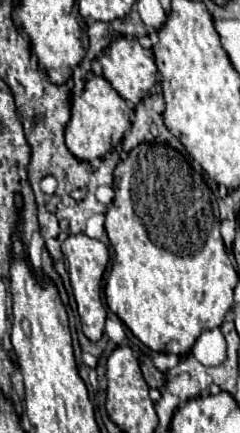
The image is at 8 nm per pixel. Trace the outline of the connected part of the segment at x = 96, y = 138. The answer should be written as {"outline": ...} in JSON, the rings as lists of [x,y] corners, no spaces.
{"outline":[[[93,75],[85,81],[85,89],[83,89],[81,97],[73,99],[71,119],[65,127],[65,143],[77,159],[93,161],[93,159],[109,153],[121,141],[121,137],[129,129],[129,125],[131,123],[129,123],[127,101],[121,99],[121,95],[117,95],[117,91],[113,91],[111,83],[105,77]]]}

